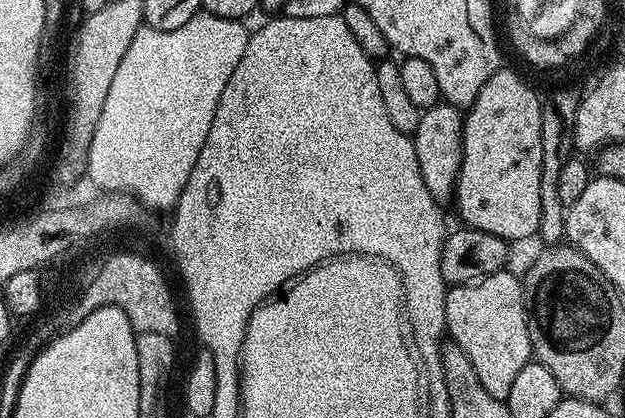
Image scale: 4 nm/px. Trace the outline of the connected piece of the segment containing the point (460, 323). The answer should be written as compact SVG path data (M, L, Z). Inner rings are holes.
M507 269L498 271L494 275L489 275L483 279L478 280L476 283L459 283L451 286L446 293L446 329L449 338L454 342L457 347L464 349L464 354L468 357L468 362L472 364L472 369L476 369L476 377L480 377L480 385L484 385L484 389L488 389L488 393L492 393L492 397L497 399L506 400L508 393L512 393L512 385L516 381L516 377L520 373L520 369L524 369L524 365L528 365L532 361L534 353L534 346L530 340L530 325L531 320L528 318L526 310L526 297L524 294L524 283L521 278L518 279L512 273L513 270Z

